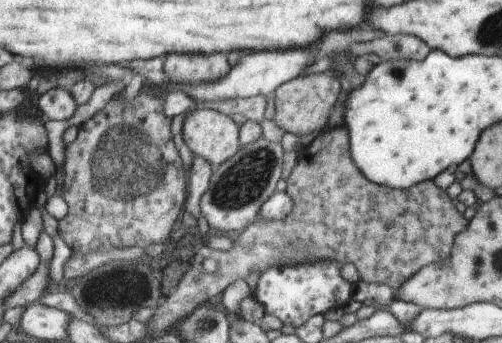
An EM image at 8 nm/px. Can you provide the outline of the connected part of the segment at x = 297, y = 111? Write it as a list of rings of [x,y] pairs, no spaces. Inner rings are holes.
[[[328,71],[284,82],[275,90],[275,124],[299,137],[313,132],[321,133],[327,127],[327,120],[334,104],[339,100],[339,94],[341,94],[340,78]]]

